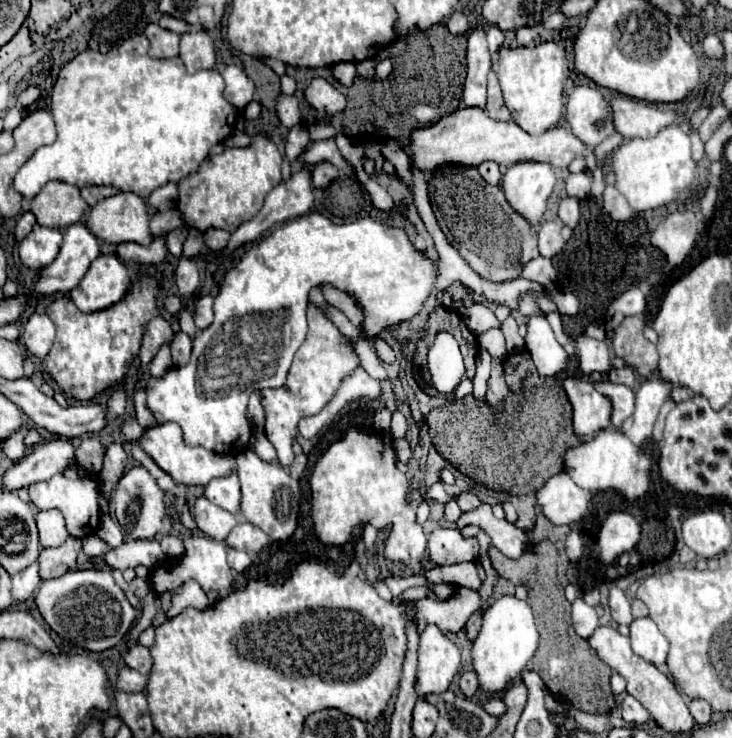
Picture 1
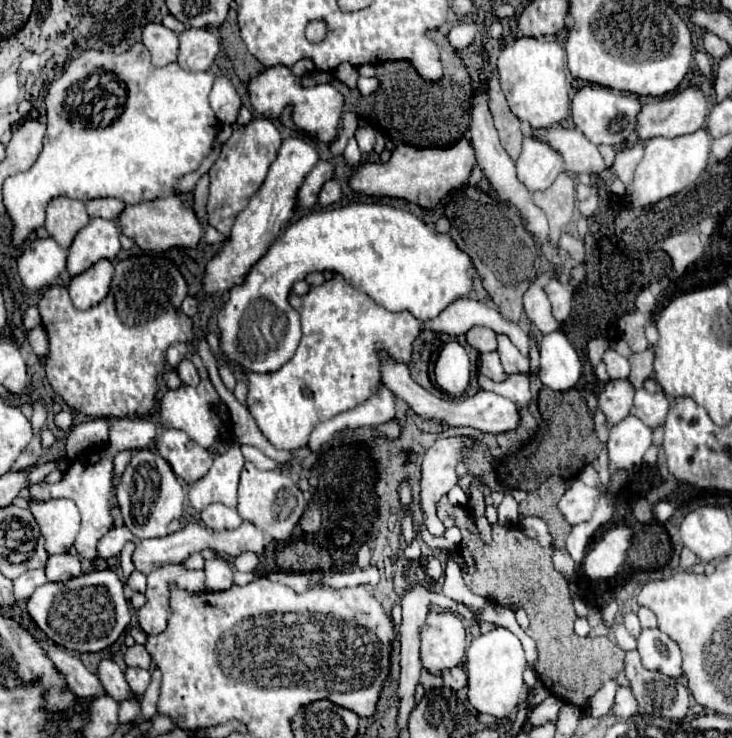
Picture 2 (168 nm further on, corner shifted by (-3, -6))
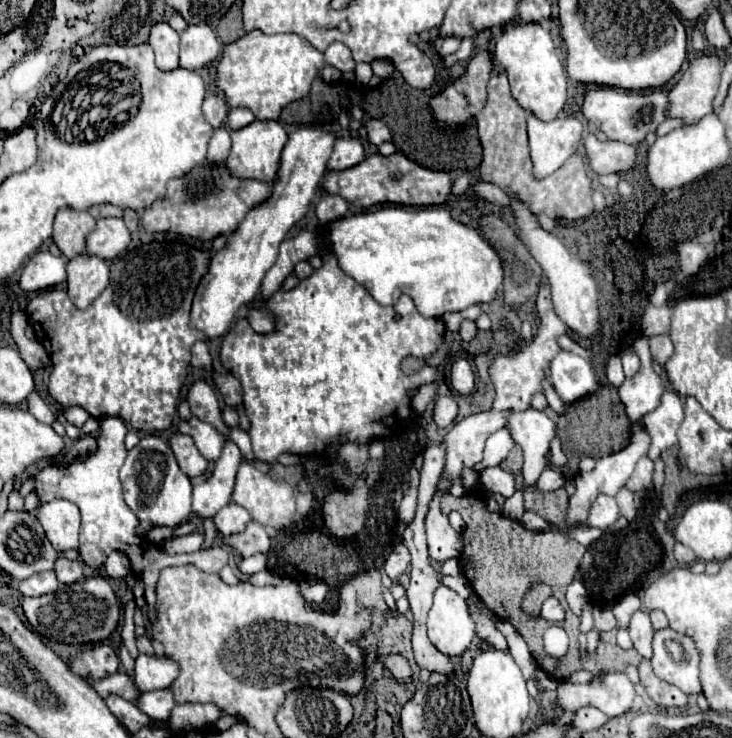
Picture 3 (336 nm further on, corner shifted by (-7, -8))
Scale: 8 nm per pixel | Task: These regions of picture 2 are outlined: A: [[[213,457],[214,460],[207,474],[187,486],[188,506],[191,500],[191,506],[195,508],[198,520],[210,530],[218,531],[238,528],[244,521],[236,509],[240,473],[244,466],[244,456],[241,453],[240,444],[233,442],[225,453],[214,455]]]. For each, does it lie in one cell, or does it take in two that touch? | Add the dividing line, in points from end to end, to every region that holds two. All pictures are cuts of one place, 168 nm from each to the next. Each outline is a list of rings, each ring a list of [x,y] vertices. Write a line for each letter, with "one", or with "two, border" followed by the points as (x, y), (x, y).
A: two, border (235, 507), (213, 502), (198, 514)

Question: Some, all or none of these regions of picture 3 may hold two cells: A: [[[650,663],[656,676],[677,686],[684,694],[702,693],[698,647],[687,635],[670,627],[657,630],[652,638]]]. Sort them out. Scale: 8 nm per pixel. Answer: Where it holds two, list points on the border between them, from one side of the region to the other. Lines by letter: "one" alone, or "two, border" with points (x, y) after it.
A: one

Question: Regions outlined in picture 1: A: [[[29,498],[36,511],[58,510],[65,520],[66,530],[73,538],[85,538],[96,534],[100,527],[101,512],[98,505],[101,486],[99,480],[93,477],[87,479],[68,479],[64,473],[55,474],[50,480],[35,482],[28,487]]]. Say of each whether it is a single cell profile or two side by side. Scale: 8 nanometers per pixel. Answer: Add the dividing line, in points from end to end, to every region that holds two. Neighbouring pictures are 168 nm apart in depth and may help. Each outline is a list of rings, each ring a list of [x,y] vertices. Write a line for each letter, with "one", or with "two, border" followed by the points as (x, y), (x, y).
A: one

